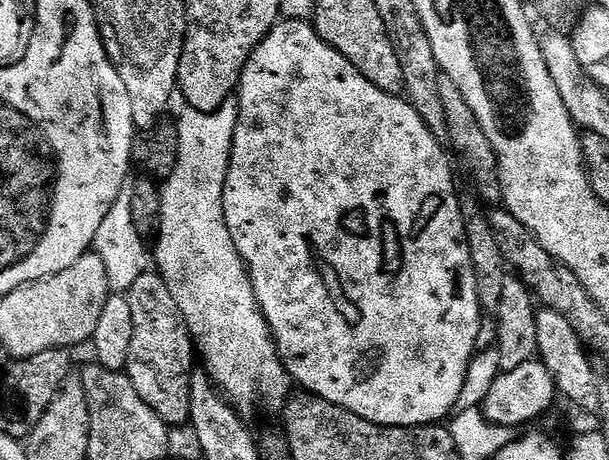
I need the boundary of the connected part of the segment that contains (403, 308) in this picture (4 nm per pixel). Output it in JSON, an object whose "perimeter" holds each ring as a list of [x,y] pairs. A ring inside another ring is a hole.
{"perimeter":[[[281,20],[260,41],[240,77],[238,105],[240,115],[228,156],[228,171],[224,185],[226,228],[230,228],[230,240],[234,240],[234,248],[242,256],[244,266],[248,270],[254,296],[258,300],[261,312],[264,313],[264,319],[270,328],[272,338],[276,341],[276,350],[280,353],[282,364],[288,369],[288,377],[301,391],[326,400],[330,404],[338,404],[350,412],[354,412],[354,416],[362,416],[362,420],[370,420],[379,426],[431,426],[443,423],[456,410],[458,396],[462,396],[462,388],[466,384],[466,372],[478,350],[476,341],[480,338],[480,317],[482,317],[478,288],[474,284],[474,264],[470,260],[466,214],[460,211],[460,198],[456,195],[456,182],[452,179],[453,163],[450,161],[449,151],[440,146],[438,140],[431,134],[430,128],[426,126],[411,103],[403,97],[382,92],[382,88],[370,84],[370,80],[366,80],[366,76],[362,76],[362,72],[358,72],[358,68],[354,68],[354,64],[350,64],[350,60],[346,60],[346,56],[342,56],[342,52],[338,52],[333,46],[326,44],[326,40],[322,40],[322,36],[318,36],[315,25],[308,20]]]}

